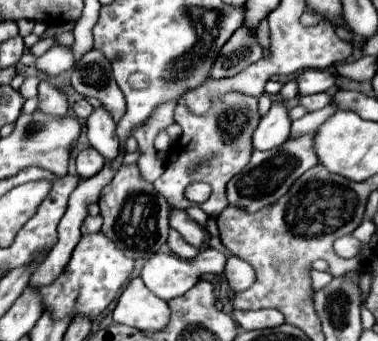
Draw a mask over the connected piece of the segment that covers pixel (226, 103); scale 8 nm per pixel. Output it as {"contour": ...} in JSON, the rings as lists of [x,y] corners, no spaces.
{"contour":[[[226,93],[202,117],[192,115],[186,107],[176,107],[174,121],[182,127],[182,135],[172,145],[166,159],[166,171],[154,181],[154,187],[160,195],[164,195],[170,207],[186,209],[192,207],[194,203],[190,203],[184,197],[184,189],[196,181],[210,183],[212,195],[206,203],[200,203],[200,209],[206,215],[220,215],[222,209],[228,205],[226,183],[238,171],[242,171],[242,167],[246,167],[252,155],[252,133],[260,121],[258,99],[242,93]]]}

